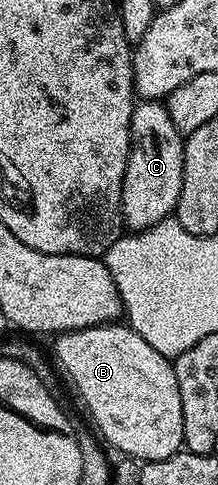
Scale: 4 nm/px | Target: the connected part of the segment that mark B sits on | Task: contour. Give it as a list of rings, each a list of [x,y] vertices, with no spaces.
[[[119,321],[99,323],[96,327],[86,327],[80,331],[65,331],[56,339],[59,340],[55,343],[54,362],[63,366],[64,373],[79,390],[92,421],[99,426],[98,434],[108,448],[116,447],[120,456],[143,463],[165,461],[181,450],[184,446],[181,390],[172,360],[157,353],[157,349],[153,349],[145,337]]]

